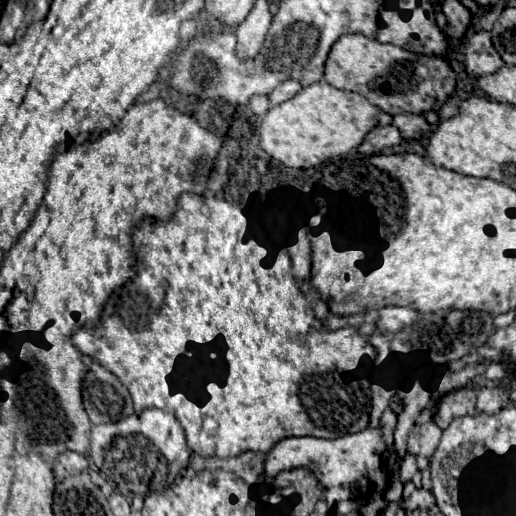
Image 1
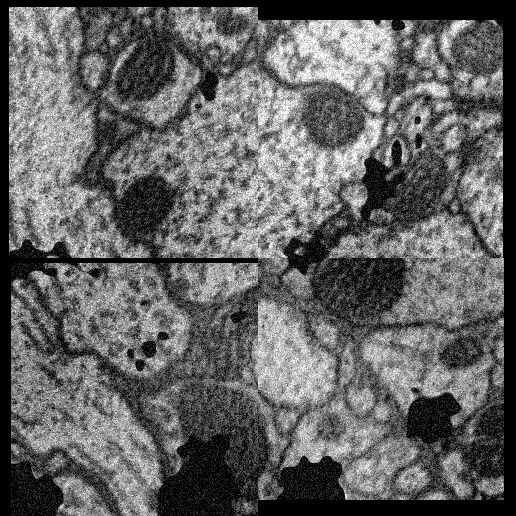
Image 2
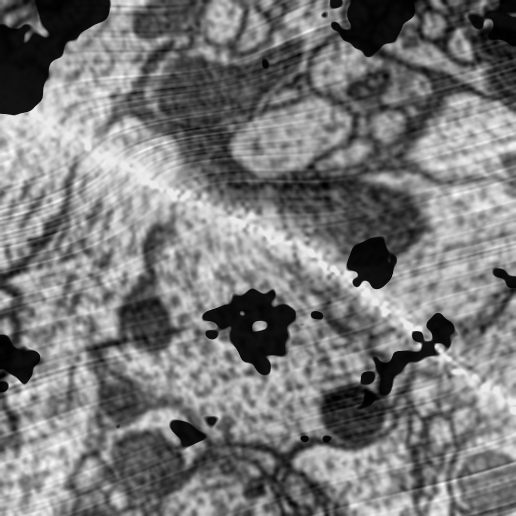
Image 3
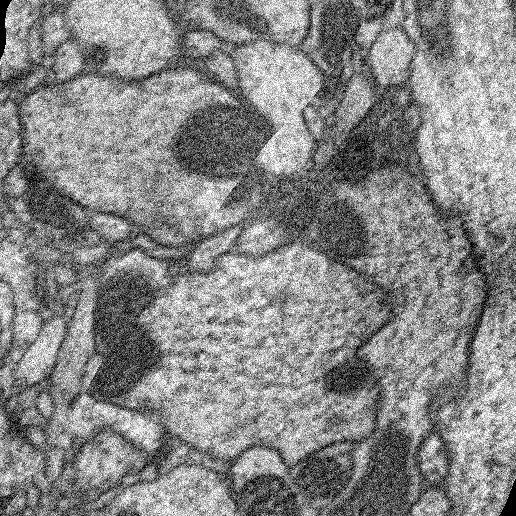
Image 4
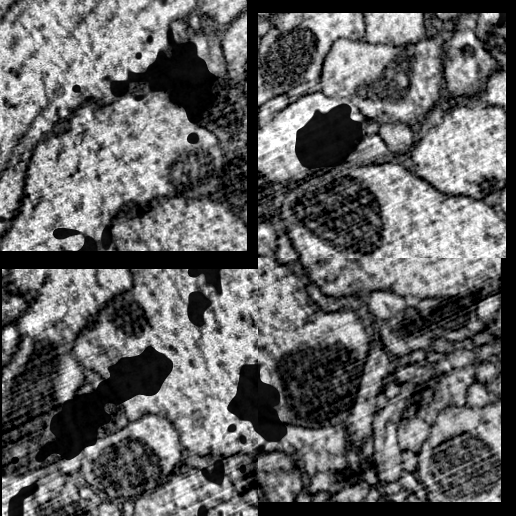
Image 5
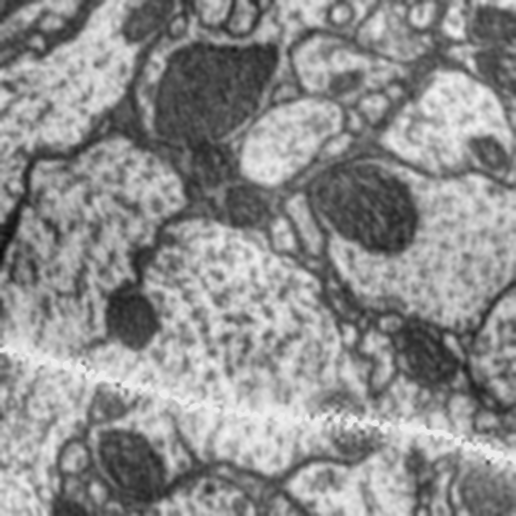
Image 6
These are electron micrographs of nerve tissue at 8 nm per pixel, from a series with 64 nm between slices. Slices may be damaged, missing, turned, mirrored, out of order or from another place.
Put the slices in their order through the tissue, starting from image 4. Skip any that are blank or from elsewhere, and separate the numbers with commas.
4, 5, 1, 3, 6, 2

